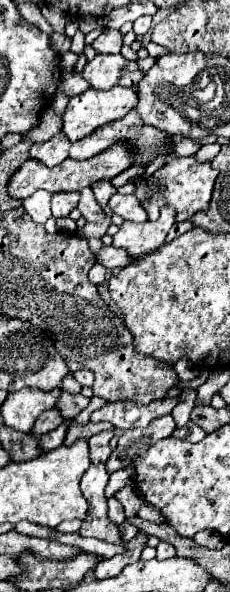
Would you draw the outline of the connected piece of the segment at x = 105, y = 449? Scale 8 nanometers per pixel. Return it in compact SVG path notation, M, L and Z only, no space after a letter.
M104 431L104 433L96 433L94 437L88 439L90 445L90 463L98 463L98 461L106 461L112 453L110 449L110 439L116 435L116 431Z

